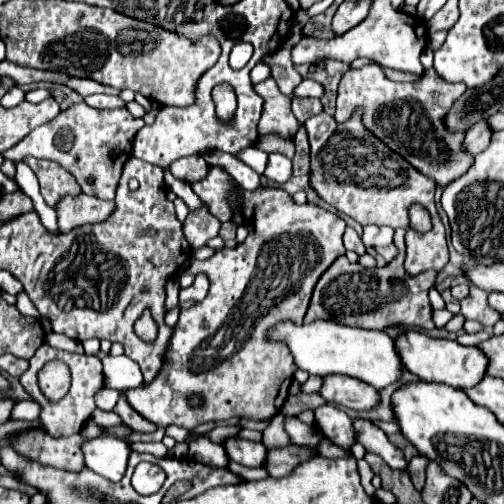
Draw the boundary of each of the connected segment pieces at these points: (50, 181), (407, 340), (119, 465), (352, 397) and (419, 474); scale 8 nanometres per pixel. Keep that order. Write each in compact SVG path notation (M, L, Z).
M24 158L24 162L38 176L40 192L50 208L56 208L56 204L64 196L78 196L80 194L80 186L76 184L76 180L72 180L72 176L64 168L60 168L56 162L38 160L38 158Z
M406 332L396 340L396 348L400 348L400 358L406 370L416 374L424 382L446 384L458 390L474 388L486 376L486 368L490 358L478 346L462 346L454 340L446 338L430 338L422 332Z
M100 436L92 440L84 440L82 454L86 460L86 466L100 476L118 482L124 476L126 462L130 448L126 442L110 436Z
M324 376L320 394L328 404L346 406L358 412L368 412L380 406L378 390L350 376Z
M416 456L416 458L412 458L410 462L408 462L408 474L410 474L410 478L412 478L412 484L414 484L414 488L416 490L422 490L422 486L424 486L424 472L426 472L426 458L424 456Z

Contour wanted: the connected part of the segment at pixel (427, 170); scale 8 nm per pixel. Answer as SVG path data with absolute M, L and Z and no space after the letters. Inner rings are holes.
M368 64L360 70L348 70L340 80L334 118L344 122L354 108L362 106L368 130L384 140L388 148L400 152L400 156L404 156L416 170L434 180L436 186L444 188L474 164L474 156L464 146L466 130L452 132L444 122L450 108L464 92L464 84L448 84L440 80L434 68L430 68L418 82L392 82L382 74L378 64Z

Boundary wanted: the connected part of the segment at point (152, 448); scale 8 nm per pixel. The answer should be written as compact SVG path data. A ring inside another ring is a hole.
M144 442L142 444L134 444L132 450L136 450L136 452L150 452L154 456L166 456L168 454L168 448L162 442L154 442L154 444L144 444Z

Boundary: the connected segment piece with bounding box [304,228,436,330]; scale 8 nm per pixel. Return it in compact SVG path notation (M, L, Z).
M396 230L394 244L400 244L396 258L384 268L364 268L360 264L350 264L346 256L340 256L318 280L310 308L304 322L330 320L344 326L366 328L366 330L386 330L392 326L414 326L422 330L432 330L432 306L428 300L428 290L436 282L434 272L424 272L420 276L408 276L404 272L404 230Z

